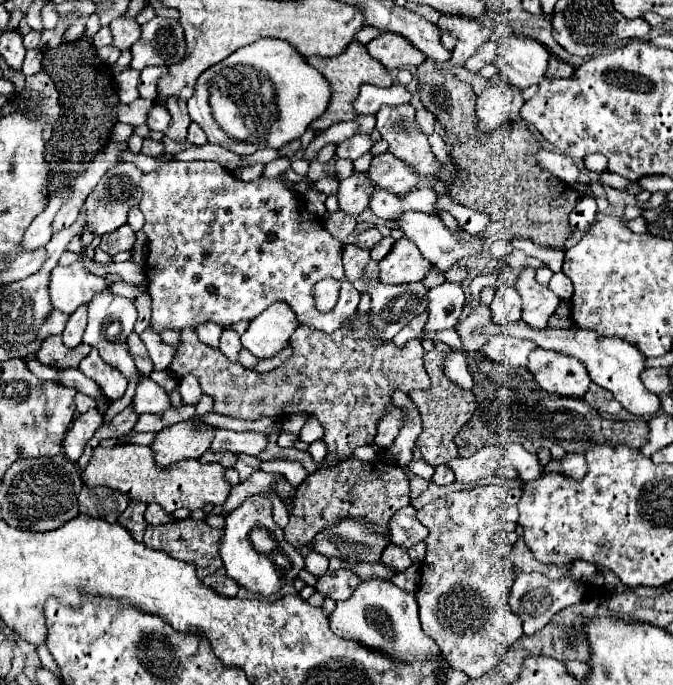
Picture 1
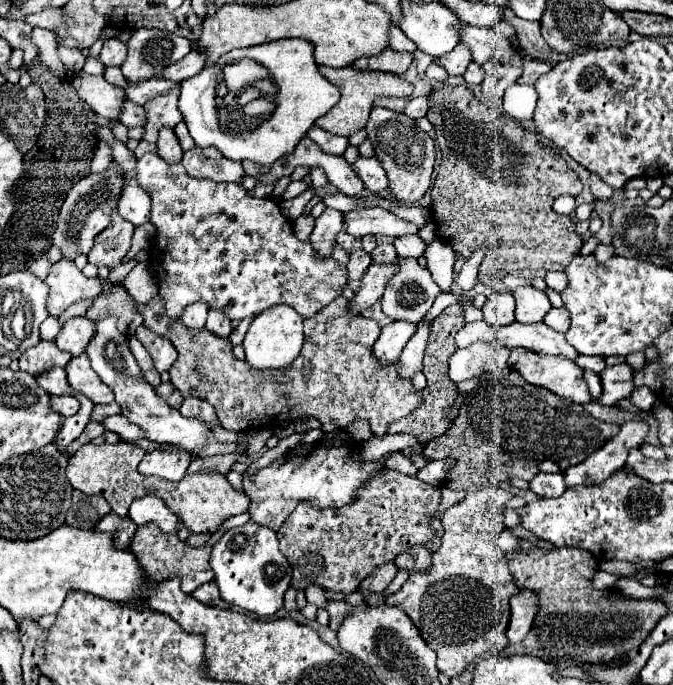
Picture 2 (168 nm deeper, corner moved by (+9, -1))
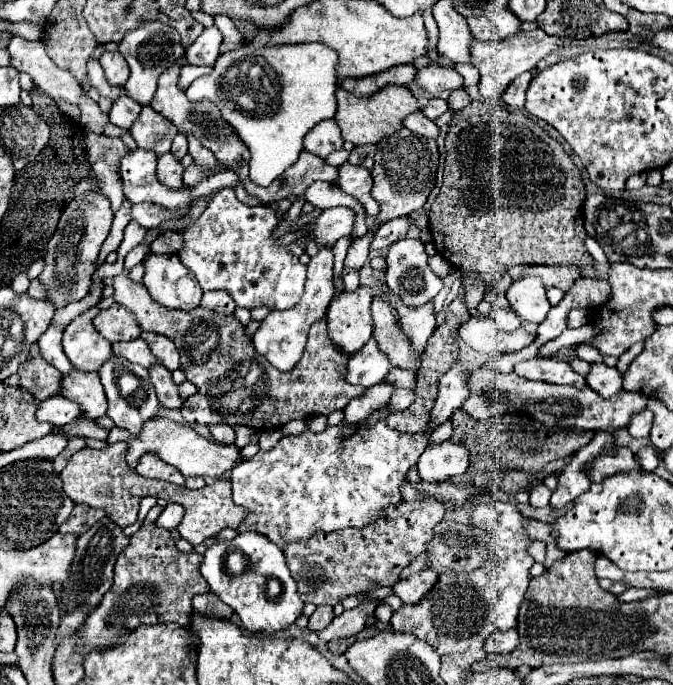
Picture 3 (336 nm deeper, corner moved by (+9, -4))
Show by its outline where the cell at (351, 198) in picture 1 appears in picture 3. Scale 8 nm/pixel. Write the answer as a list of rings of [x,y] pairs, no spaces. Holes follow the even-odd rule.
[[[331,247],[319,249],[319,253],[315,257],[311,257],[309,265],[307,265],[307,281],[305,281],[305,291],[299,299],[299,303],[293,309],[285,309],[285,311],[271,311],[261,327],[257,329],[257,333],[253,335],[253,345],[257,349],[259,355],[263,355],[273,367],[277,367],[279,371],[291,371],[305,349],[307,343],[307,333],[311,329],[311,325],[317,319],[323,319],[327,313],[327,307],[333,299],[333,251]]]

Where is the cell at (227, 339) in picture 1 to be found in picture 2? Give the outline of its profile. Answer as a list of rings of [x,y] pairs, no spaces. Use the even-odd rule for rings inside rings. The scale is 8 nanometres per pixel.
[[[209,310],[209,318],[207,318],[205,328],[219,338],[227,338],[233,330],[231,320],[225,316],[225,312],[217,312],[217,310]]]

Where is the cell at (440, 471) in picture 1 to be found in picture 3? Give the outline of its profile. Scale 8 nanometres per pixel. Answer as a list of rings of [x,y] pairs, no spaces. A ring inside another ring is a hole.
[[[441,441],[429,445],[419,463],[419,475],[429,483],[443,483],[457,475],[463,475],[469,467],[469,451],[453,441]]]

